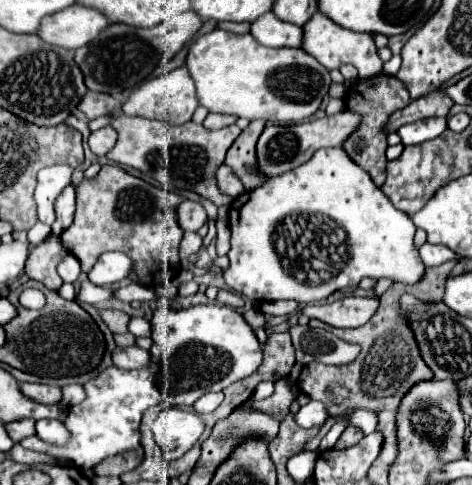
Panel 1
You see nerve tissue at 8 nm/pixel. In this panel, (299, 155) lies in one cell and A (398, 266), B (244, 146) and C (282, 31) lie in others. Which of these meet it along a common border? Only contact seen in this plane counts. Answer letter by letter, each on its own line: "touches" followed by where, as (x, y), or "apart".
A: touches (306, 161)
B: touches (256, 154)
C: apart

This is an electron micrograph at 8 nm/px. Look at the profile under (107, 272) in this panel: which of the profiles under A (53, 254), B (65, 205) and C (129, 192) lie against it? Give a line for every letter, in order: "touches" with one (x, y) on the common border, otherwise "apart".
A: apart
B: apart
C: touches (119, 251)

